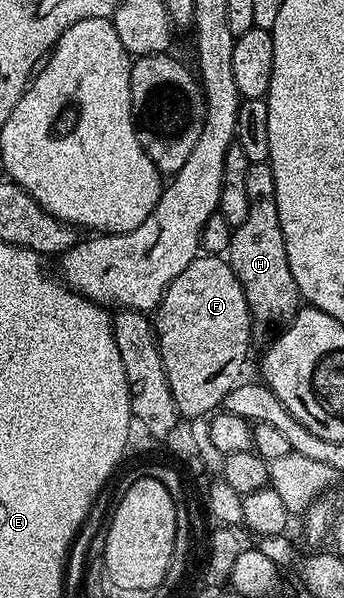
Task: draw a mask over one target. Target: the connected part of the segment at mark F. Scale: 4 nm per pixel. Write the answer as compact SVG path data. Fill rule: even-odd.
M201 253L196 256L194 261L190 261L190 265L186 269L182 269L182 273L178 273L178 277L174 277L174 281L170 281L162 301L155 309L154 326L156 340L159 343L162 361L165 365L166 377L169 379L169 387L173 391L173 399L179 414L188 421L199 415L211 416L223 404L224 398L230 393L230 389L234 389L237 383L241 382L243 375L240 374L244 371L244 362L248 359L248 346L252 343L252 331L254 332L252 314L246 305L246 293L242 293L242 285L238 281L234 269L228 264L227 258Z

